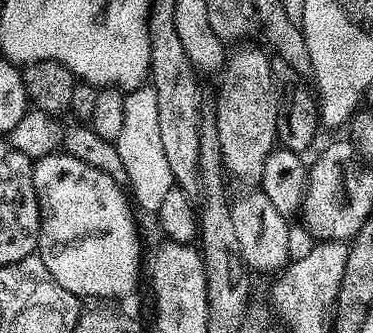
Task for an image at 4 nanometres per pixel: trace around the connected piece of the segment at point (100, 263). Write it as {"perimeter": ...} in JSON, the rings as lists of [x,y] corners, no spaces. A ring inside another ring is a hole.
{"perimeter":[[[67,153],[44,155],[35,160],[31,167],[30,178],[40,203],[38,254],[46,269],[50,269],[54,281],[58,281],[58,285],[62,285],[62,289],[72,297],[130,294],[140,275],[140,235],[132,220],[134,207],[125,188],[120,188],[117,180],[107,171],[86,165]]]}

